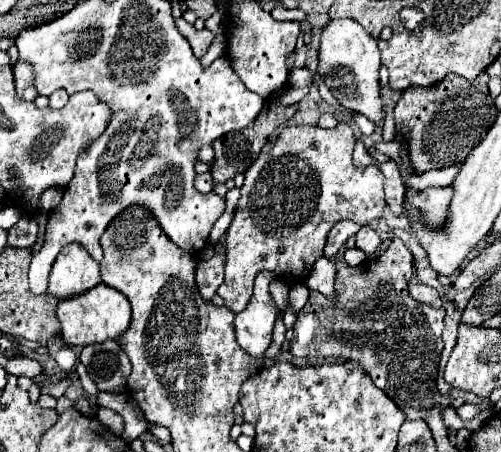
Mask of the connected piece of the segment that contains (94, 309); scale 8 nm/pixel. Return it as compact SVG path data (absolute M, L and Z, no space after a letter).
M98 284L80 296L58 302L56 314L62 326L62 340L68 346L88 346L104 340L116 340L130 328L130 320L132 320L128 298L106 284Z

